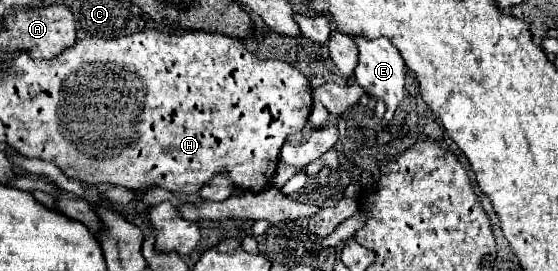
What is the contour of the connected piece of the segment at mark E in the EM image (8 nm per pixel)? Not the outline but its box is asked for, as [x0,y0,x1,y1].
[355,37,407,145]

